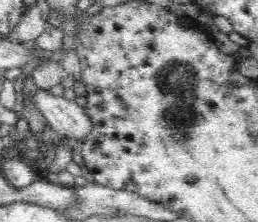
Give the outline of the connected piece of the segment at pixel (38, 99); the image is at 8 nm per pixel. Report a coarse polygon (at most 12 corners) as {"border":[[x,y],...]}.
{"border":[[42,88],[31,96],[48,126],[82,143],[93,123],[86,106]]}

